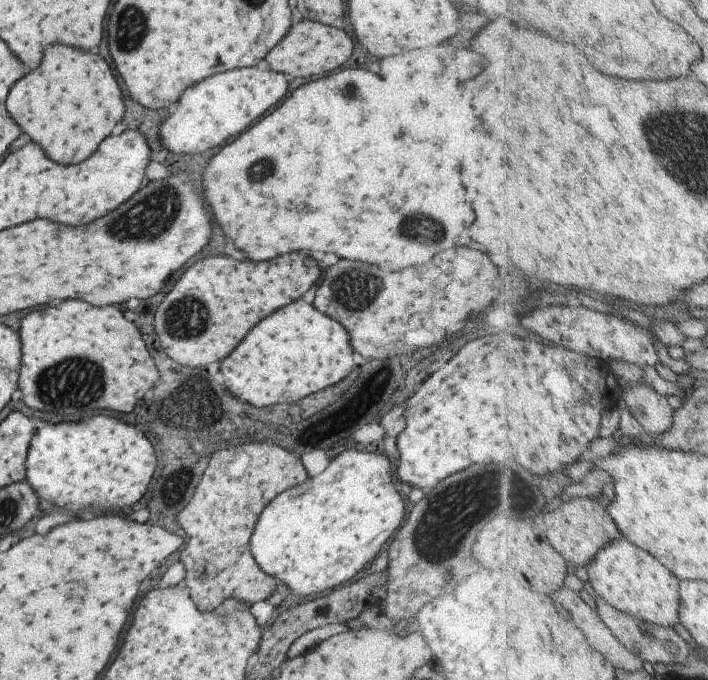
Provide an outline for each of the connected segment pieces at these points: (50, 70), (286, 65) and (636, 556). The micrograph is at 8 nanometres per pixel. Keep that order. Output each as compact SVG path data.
M61 44L45 48L39 66L13 84L5 106L21 132L35 144L41 140L41 150L57 164L85 160L125 114L121 90L103 58Z
M302 20L288 28L277 46L274 46L264 59L267 60L269 70L293 78L309 78L309 76L323 76L339 68L351 56L351 52L353 52L353 42L341 28Z
M623 538L601 549L595 560L586 567L588 581L596 594L612 607L662 627L672 627L681 623L679 622L681 618L679 578L647 550L633 546L629 540Z

